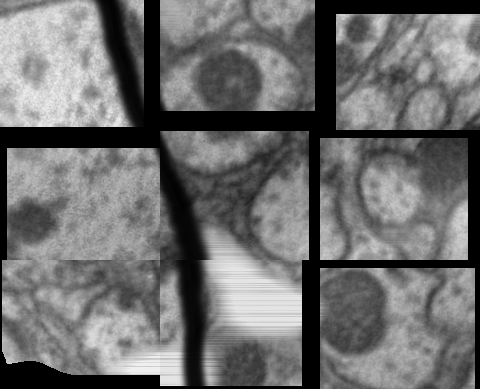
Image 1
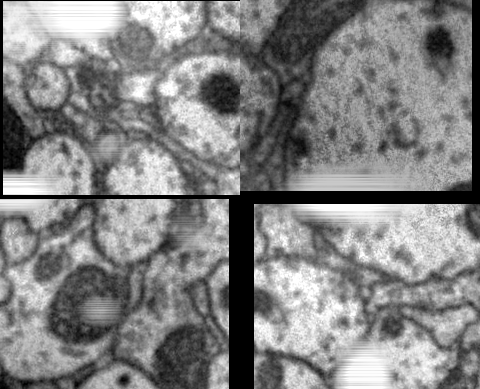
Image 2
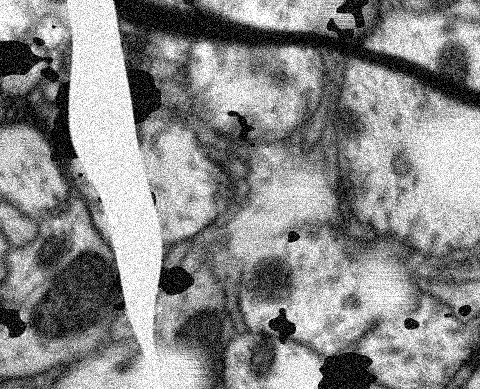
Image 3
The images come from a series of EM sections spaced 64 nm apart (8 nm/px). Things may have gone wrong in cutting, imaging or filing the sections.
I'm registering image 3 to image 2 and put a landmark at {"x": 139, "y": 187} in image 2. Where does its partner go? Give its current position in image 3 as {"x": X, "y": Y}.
{"x": 161, "y": 173}

